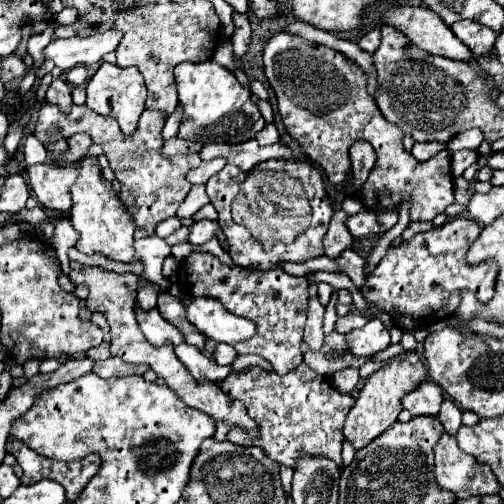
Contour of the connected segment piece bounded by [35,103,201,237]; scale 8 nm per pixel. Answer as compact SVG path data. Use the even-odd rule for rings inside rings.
M43 105L39 111L39 119L37 119L37 127L35 127L35 137L43 143L45 147L51 142L51 136L48 133L50 127L57 127L59 133L63 137L71 137L75 133L89 133L93 137L95 143L99 143L103 147L105 157L109 159L109 167L115 173L117 181L121 183L121 205L129 211L129 217L135 223L137 235L139 237L149 237L155 233L157 223L175 217L179 205L183 203L183 199L187 197L191 183L185 179L185 175L201 165L201 157L197 153L193 155L177 155L171 159L165 159L161 155L161 147L163 147L163 137L161 137L161 129L163 129L163 115L159 111L153 109L145 109L139 121L139 129L135 135L127 137L121 133L119 125L115 119L97 115L95 111L91 111L85 105L73 105L71 113L65 115L59 111L57 105Z

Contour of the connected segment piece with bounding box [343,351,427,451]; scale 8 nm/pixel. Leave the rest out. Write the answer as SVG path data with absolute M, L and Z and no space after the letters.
M405 351L397 357L393 357L383 369L379 369L365 381L353 409L349 411L349 415L345 419L345 427L343 427L343 435L355 447L355 451L365 447L367 443L371 443L389 425L393 425L397 421L397 415L403 411L403 405L401 405L403 395L407 395L415 387L419 387L425 381L425 377L427 377L427 367L421 361L421 355L415 351Z

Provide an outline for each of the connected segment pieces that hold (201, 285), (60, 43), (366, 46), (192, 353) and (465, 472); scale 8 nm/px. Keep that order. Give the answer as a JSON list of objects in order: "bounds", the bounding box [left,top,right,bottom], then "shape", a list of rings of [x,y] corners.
[{"bounds":[177,253,309,375],"shape":[[[193,253],[191,267],[189,257],[181,261],[177,283],[185,295],[207,295],[219,299],[229,313],[245,317],[257,325],[257,335],[233,345],[237,353],[253,353],[265,357],[279,375],[289,373],[303,361],[303,353],[299,347],[303,343],[303,327],[309,303],[309,283],[305,277],[289,275],[281,267],[271,271],[257,271],[239,265],[225,265],[211,253]]]},{"bounds":[43,31,121,71],"shape":[[[105,31],[91,37],[71,37],[55,39],[43,51],[45,59],[51,59],[59,69],[69,71],[75,65],[93,65],[103,59],[103,55],[115,51],[121,43],[121,31]]]},{"bounds":[357,27,381,53],"shape":[[[375,27],[373,31],[369,31],[369,33],[365,33],[359,41],[357,41],[357,45],[361,47],[361,51],[367,51],[367,53],[373,53],[375,49],[377,49],[377,45],[379,45],[379,39],[381,39],[381,33],[379,33],[379,29]]]},{"bounds":[175,343,233,381],"shape":[[[181,343],[175,347],[175,355],[179,357],[179,361],[189,369],[189,373],[199,379],[199,377],[207,377],[211,381],[221,381],[225,379],[233,371],[231,367],[221,367],[217,365],[213,359],[205,357],[197,347]]]},{"bounds":[435,433,501,499],"shape":[[[443,433],[435,445],[435,477],[439,487],[453,491],[457,499],[469,499],[473,495],[485,497],[501,489],[491,467],[463,453],[455,437],[447,433]]]}]

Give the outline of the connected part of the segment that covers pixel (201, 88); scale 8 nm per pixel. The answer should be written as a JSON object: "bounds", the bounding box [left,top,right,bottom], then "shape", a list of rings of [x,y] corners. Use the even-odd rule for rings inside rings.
{"bounds":[175,59,265,143],"shape":[[[213,59],[203,63],[181,63],[175,67],[175,83],[179,105],[183,107],[183,119],[177,137],[205,143],[243,143],[255,137],[265,127],[265,121],[251,103],[249,91],[243,89],[235,75],[217,65]]]}

